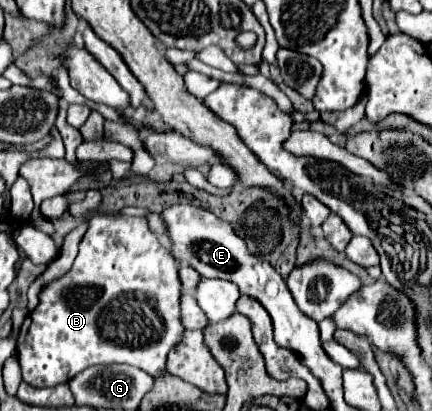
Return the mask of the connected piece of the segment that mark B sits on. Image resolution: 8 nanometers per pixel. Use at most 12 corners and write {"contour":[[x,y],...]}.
{"contour":[[91,217],[17,339],[23,381],[167,373],[179,263],[145,217]]}

